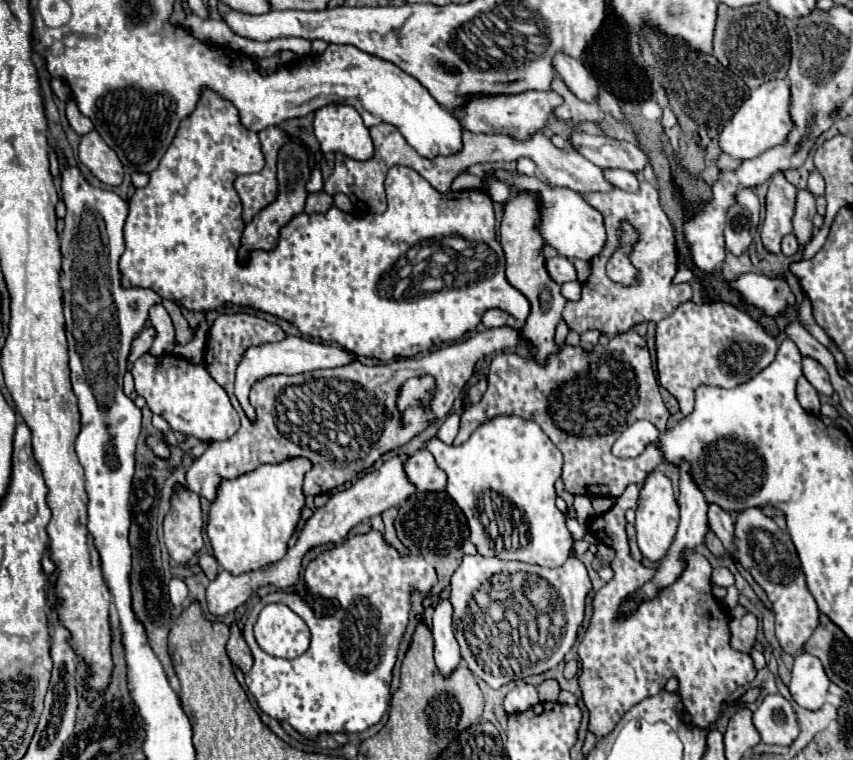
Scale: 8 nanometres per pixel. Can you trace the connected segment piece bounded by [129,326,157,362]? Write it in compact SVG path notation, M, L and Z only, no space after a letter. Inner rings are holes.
M153 326L145 328L145 330L143 330L135 340L133 340L133 348L131 348L129 362L133 362L133 360L137 360L139 356L147 354L147 352L149 352L149 348L151 348L151 342L155 340L155 336L157 336L157 332L155 332L155 328L153 328Z

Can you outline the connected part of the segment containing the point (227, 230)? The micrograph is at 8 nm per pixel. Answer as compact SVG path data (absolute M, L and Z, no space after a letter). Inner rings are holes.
M203 92L195 112L179 126L171 148L165 152L159 168L151 174L149 184L135 190L129 198L129 216L123 230L125 252L119 260L123 286L151 288L161 298L201 312L221 310L227 302L249 304L261 312L295 324L311 338L337 342L357 356L377 358L383 362L393 358L413 358L415 354L423 350L427 352L441 342L453 342L469 332L475 332L481 316L489 308L501 308L519 324L525 322L529 302L519 290L507 284L503 248L495 238L495 212L491 198L479 190L453 192L451 198L437 192L431 184L427 184L427 180L423 180L423 176L405 166L395 166L387 172L384 183L387 210L383 214L353 218L353 214L345 214L335 206L325 214L299 214L281 228L275 250L251 252L249 262L239 266L237 250L243 234L243 220L241 200L233 182L237 176L259 172L263 166L265 158L259 138L255 132L239 124L237 108L229 100L215 96L215 92ZM431 238L455 238L449 252L445 252L451 258L445 272L435 280L431 278L431 286L421 280L413 280L413 274L401 278L399 272L407 264L407 250Z

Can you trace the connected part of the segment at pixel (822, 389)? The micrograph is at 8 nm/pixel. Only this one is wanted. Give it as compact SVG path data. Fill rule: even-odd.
M803 358L803 374L805 374L805 378L817 388L819 394L833 396L833 386L831 386L831 382L829 382L827 370L825 370L817 360Z

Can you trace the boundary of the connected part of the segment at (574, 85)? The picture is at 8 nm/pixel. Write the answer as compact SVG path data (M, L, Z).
M557 52L553 56L553 68L563 78L567 88L571 88L571 92L575 92L575 96L579 96L581 100L595 100L597 98L599 84L585 70L585 66L579 60L575 60L563 52Z

